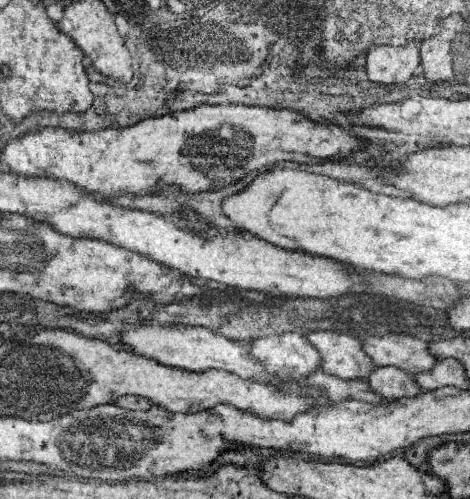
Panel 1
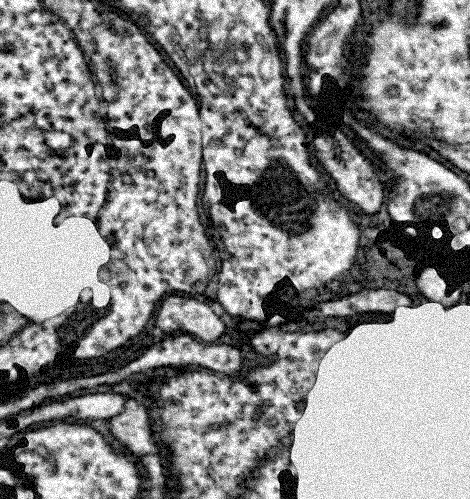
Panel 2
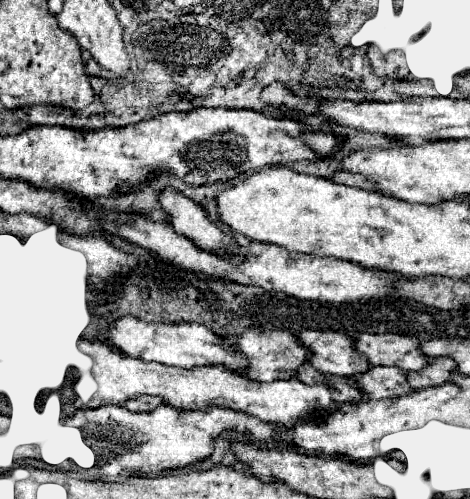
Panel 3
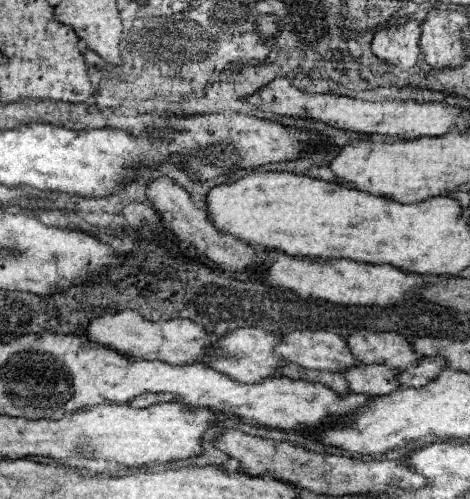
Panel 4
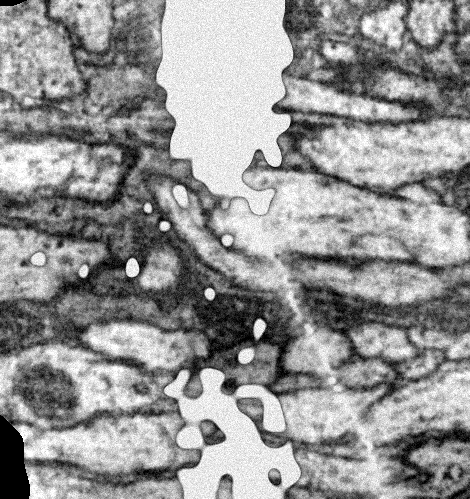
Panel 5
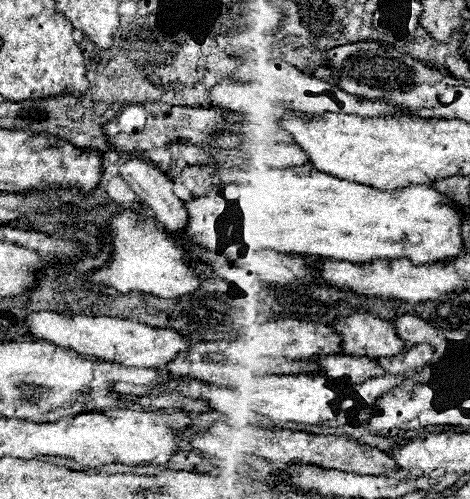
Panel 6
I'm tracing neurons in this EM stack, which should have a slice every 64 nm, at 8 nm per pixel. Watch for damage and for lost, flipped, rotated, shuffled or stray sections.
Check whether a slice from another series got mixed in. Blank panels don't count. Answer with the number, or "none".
2

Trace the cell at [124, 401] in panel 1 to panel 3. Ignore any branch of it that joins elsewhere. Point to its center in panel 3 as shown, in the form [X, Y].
[144, 404]

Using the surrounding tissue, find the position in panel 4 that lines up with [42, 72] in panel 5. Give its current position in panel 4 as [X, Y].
[49, 67]

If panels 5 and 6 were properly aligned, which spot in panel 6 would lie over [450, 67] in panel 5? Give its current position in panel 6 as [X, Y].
[464, 70]

